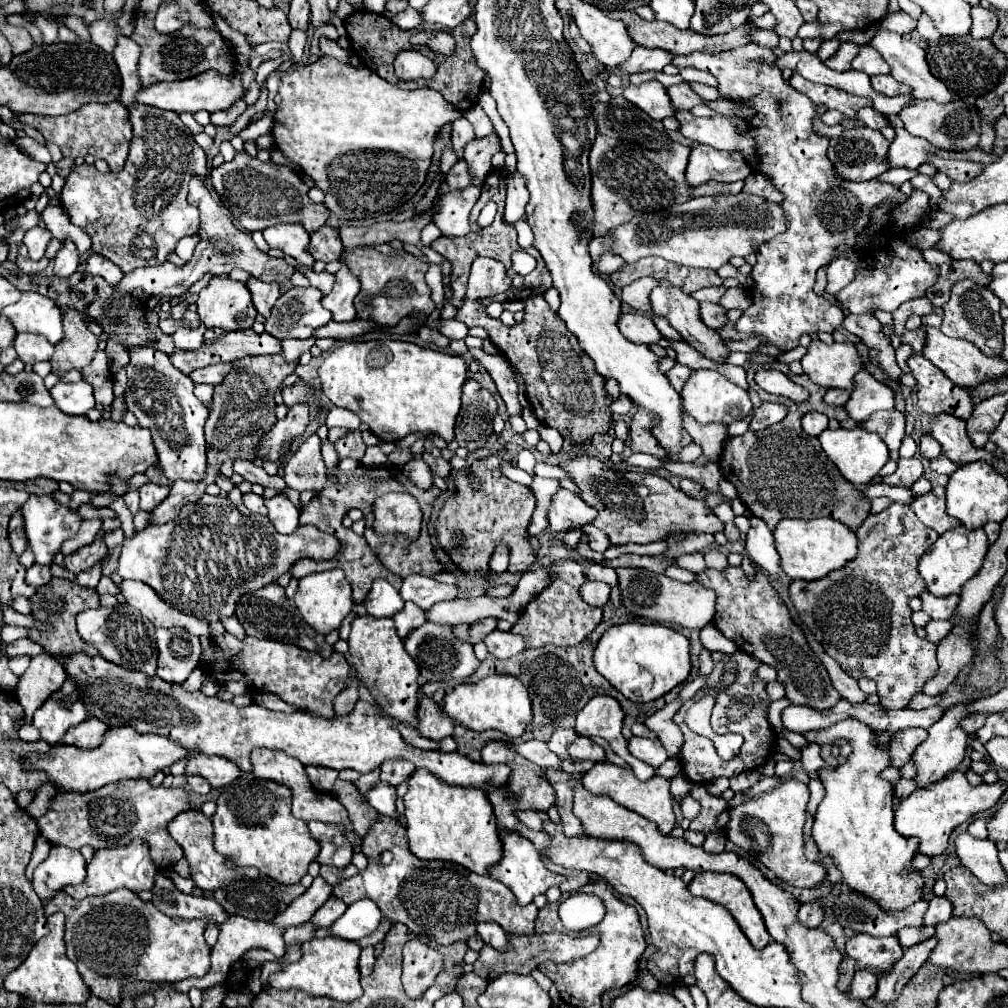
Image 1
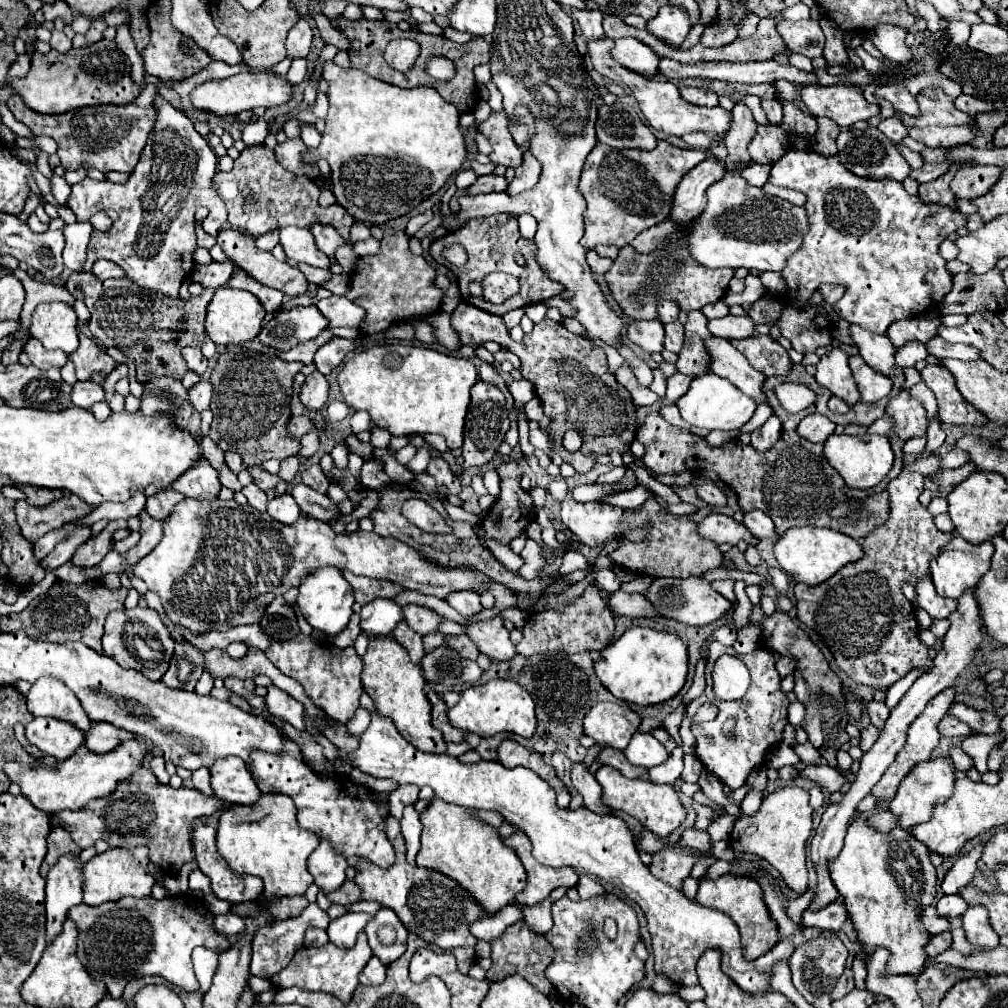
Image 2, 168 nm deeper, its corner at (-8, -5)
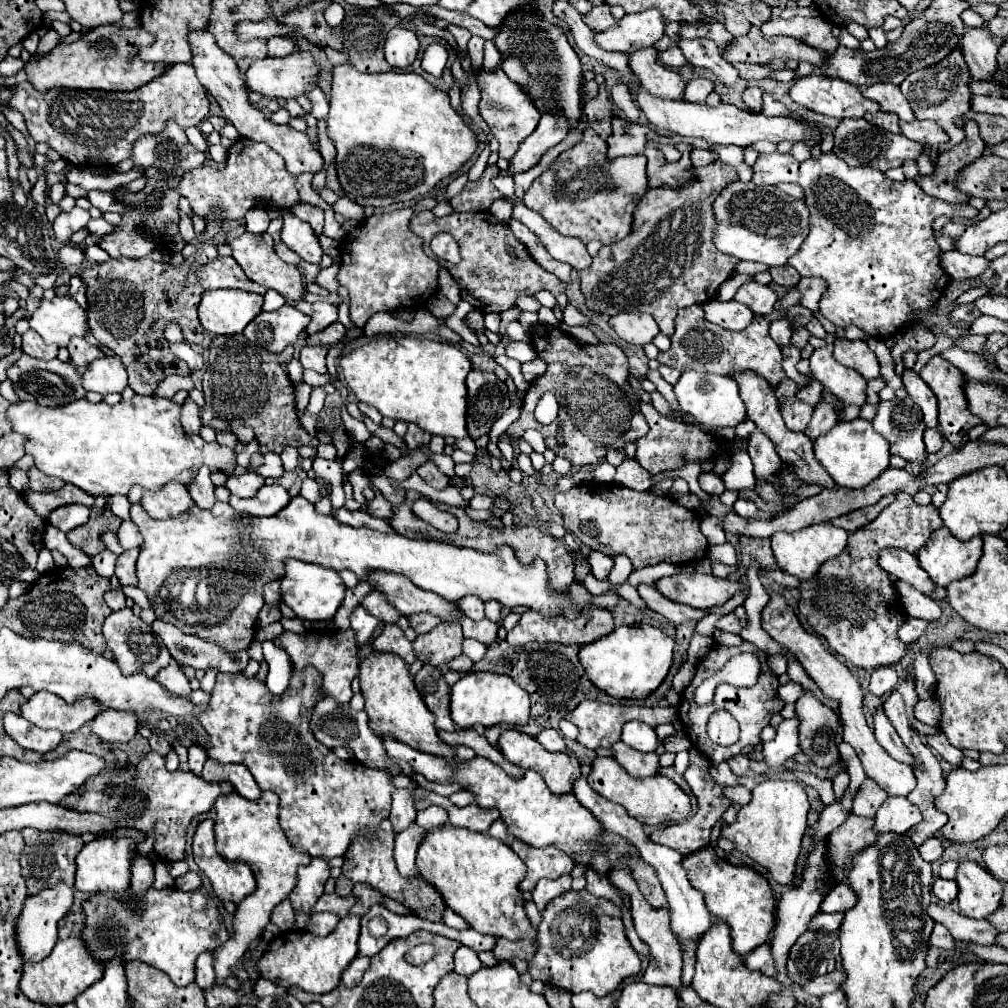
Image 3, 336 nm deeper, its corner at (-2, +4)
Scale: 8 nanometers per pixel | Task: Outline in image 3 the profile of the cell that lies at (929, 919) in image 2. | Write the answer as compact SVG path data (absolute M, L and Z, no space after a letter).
M931 902L927 912L935 922L945 924L945 928L951 932L951 936L957 942L963 940L963 942L975 942L975 944L987 944L987 946L995 944L997 930L987 920L967 918L951 908L943 908L937 902Z

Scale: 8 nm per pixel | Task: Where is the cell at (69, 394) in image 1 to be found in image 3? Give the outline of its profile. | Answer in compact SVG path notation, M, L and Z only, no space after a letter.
M105 356L87 366L83 372L85 390L93 390L99 394L123 392L127 386L127 372L123 362L117 356Z

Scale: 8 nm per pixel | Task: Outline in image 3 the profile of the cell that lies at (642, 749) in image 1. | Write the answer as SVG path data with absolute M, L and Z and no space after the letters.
M643 722L625 724L621 740L639 752L655 752L659 746L659 738L655 730L651 726L645 726Z

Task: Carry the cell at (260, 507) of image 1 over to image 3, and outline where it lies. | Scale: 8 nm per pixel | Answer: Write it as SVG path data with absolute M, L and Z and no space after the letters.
M245 472L241 476L229 476L227 478L227 488L231 490L231 494L239 496L239 498L251 498L253 494L257 494L257 490L265 484L265 480L255 474L255 472Z

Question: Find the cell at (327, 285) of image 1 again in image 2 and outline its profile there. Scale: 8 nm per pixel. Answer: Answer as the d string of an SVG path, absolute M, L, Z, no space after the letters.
M297 263L297 267L303 271L303 275L307 277L309 283L315 283L315 285L321 285L325 279L331 277L331 271L323 271L323 269L315 269L311 265L305 265L305 263Z

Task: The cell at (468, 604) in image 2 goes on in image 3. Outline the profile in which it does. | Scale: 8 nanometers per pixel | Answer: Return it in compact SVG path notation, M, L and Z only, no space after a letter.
M467 596L467 598L457 600L457 604L459 604L459 608L463 610L463 614L469 616L471 620L481 620L481 616L485 616L485 614L483 614L483 602L481 602L481 598Z

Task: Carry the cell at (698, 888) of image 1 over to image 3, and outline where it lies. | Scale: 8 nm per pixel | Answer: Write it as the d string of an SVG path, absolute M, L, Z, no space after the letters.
M711 846L697 850L683 858L683 868L687 870L693 888L703 892L705 904L713 916L723 918L731 926L733 950L741 956L749 954L753 948L769 940L769 932L775 926L773 920L773 892L769 882L749 866L733 866L721 860Z

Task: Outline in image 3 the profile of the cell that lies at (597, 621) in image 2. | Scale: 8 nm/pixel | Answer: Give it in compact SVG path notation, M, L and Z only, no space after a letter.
M573 582L573 586L569 588L569 596L571 596L571 602L581 608L581 612L575 620L567 620L565 616L543 616L543 614L537 614L537 610L527 610L521 614L519 624L513 630L509 630L507 642L513 646L523 646L527 642L559 642L559 644L585 646L585 644L591 644L595 640L607 636L615 628L611 612L605 608L593 606L591 604L593 596L581 582Z

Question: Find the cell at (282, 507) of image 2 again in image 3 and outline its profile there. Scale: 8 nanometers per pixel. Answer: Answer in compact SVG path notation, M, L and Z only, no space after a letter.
M271 484L271 486L263 486L253 498L237 498L237 496L231 495L229 504L239 514L271 516L271 514L281 512L289 504L289 500L291 500L291 496L283 486Z

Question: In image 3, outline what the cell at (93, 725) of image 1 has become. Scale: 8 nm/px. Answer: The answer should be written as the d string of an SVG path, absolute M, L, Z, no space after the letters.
M103 710L89 722L89 728L103 742L129 742L137 734L137 716L133 712Z

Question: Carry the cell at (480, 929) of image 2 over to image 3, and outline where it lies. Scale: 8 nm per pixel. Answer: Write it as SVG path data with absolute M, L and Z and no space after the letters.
M445 910L445 924L451 926L451 928L457 928L457 930L463 930L463 928L469 928L469 922L465 922L465 918L461 918L459 914L455 914L453 910Z

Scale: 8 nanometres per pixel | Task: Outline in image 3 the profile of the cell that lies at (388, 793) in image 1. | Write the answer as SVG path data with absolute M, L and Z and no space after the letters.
M411 822L409 828L405 828L403 832L399 832L395 836L395 862L397 862L397 870L403 876L417 874L415 852L417 852L417 846L419 846L423 834L425 834L425 830L421 826L417 826L417 822Z

